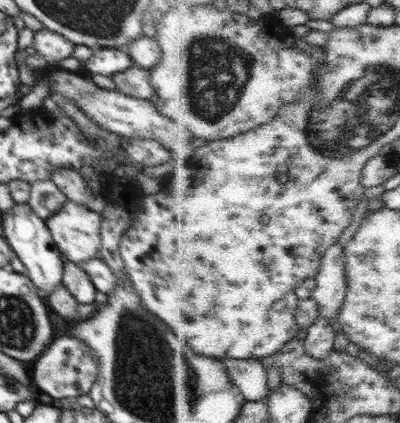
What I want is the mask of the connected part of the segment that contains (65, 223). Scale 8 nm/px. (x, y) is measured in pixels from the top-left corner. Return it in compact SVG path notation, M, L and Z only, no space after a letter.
M68 200L62 209L53 217L46 219L45 223L50 230L58 251L66 256L69 262L80 264L81 262L89 261L89 259L98 258L102 221L103 217L100 214Z

